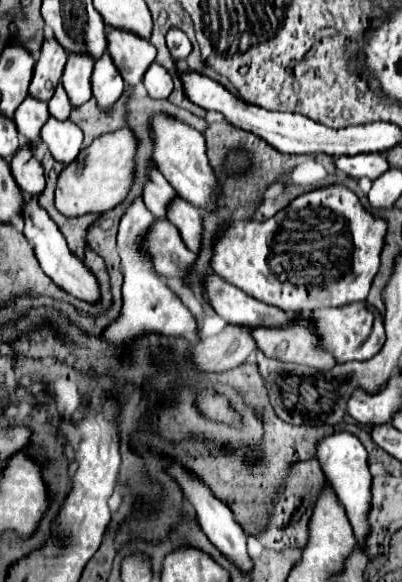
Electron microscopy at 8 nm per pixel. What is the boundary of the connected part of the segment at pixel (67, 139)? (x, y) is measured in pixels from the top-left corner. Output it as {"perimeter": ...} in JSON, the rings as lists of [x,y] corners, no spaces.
{"perimeter":[[[49,116],[39,136],[49,146],[49,152],[53,154],[53,158],[63,164],[73,162],[83,148],[83,132],[71,120],[61,122]]]}

